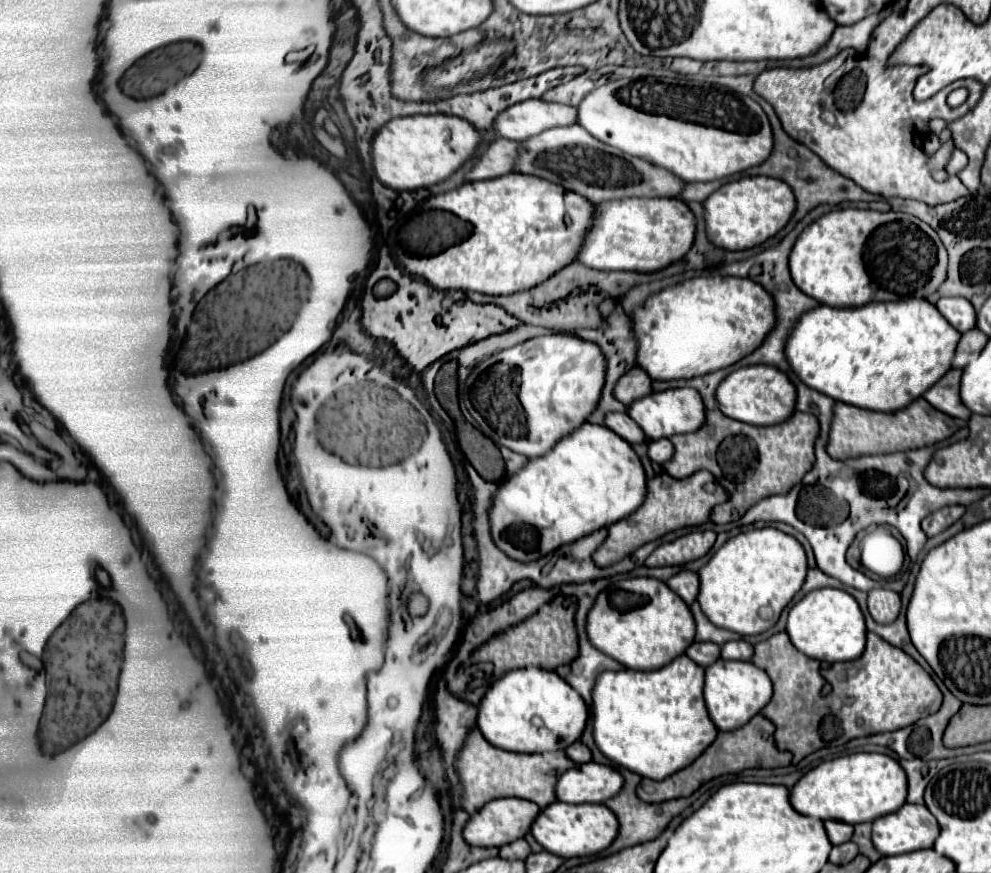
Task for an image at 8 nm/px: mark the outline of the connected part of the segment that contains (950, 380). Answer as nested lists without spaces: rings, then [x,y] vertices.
[[[951,369],[939,383],[935,383],[923,397],[939,411],[957,417],[957,419],[969,419],[971,411],[965,409],[959,397],[961,387],[961,369]]]

